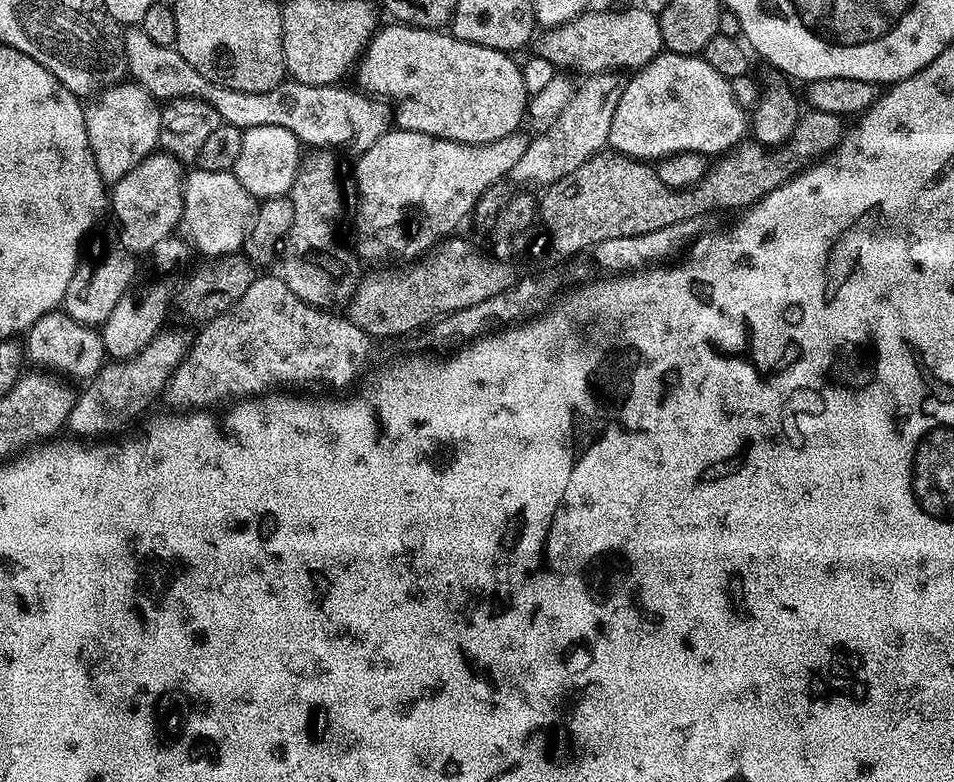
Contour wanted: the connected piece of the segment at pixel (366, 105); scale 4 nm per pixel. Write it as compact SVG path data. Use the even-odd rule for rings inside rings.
M128 26L123 32L122 60L126 72L157 102L176 100L179 96L193 96L196 100L205 100L214 106L225 124L233 124L241 130L254 126L282 126L282 130L290 130L290 134L298 137L301 145L316 150L348 147L352 154L359 154L374 146L374 142L378 142L378 138L390 130L390 108L388 112L384 105L387 103L380 98L373 99L363 91L355 92L352 88L335 84L310 86L288 78L283 84L274 86L274 90L246 94L210 83L205 76L198 74L198 70L194 70L194 66L190 66L190 62L186 62L186 58L182 58L182 54L176 52L175 47L158 46L158 42L153 42L143 28Z

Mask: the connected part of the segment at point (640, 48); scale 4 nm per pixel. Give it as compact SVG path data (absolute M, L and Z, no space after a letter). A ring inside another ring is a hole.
M624 8L621 12L591 12L591 10L585 10L580 13L579 16L575 16L570 22L565 24L559 24L557 28L549 28L547 30L541 31L539 33L538 39L535 41L536 49L534 49L535 55L541 56L542 59L548 60L552 65L558 70L564 70L564 68L569 68L572 72L584 72L580 74L591 74L593 72L614 72L617 70L639 70L645 68L648 63L653 60L656 56L660 55L662 49L664 48L664 43L662 42L662 30L660 29L660 22L655 11L647 12L644 8Z

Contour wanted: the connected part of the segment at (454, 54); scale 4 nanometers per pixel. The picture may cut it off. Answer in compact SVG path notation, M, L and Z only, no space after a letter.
M399 22L389 25L389 28L382 29L380 33L377 31L371 37L359 68L364 75L363 87L369 93L382 98L390 96L400 103L400 109L394 112L394 120L399 127L454 142L479 145L506 138L521 127L520 123L526 120L530 97L522 78L522 67L512 61L515 59L509 53L462 42L444 30L414 28Z

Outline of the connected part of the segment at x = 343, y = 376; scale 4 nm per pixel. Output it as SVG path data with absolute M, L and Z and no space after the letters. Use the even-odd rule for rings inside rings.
M257 275L255 282L250 286L250 290L246 290L246 294L242 294L242 298L238 298L238 302L232 307L229 312L223 312L220 316L213 316L211 320L203 325L204 328L200 332L200 337L197 338L195 344L191 345L189 354L185 359L183 366L177 370L175 376L170 381L171 391L184 392L186 399L192 403L192 406L212 406L215 400L220 400L223 396L236 396L232 398L252 398L257 394L267 393L275 384L292 384L295 380L325 380L326 383L332 384L338 382L340 384L348 381L354 368L359 364L360 359L368 350L370 337L358 326L354 326L351 319L345 315L335 316L335 311L325 310L323 308L315 308L313 304L302 302L302 298L298 298L298 294L294 294L294 290L290 290L290 286L286 286L286 282L279 275L264 276Z

